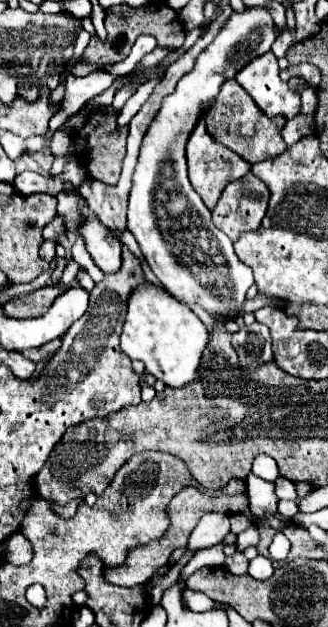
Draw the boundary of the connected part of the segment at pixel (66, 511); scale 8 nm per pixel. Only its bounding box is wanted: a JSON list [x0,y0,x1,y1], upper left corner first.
[49,501,81,517]

